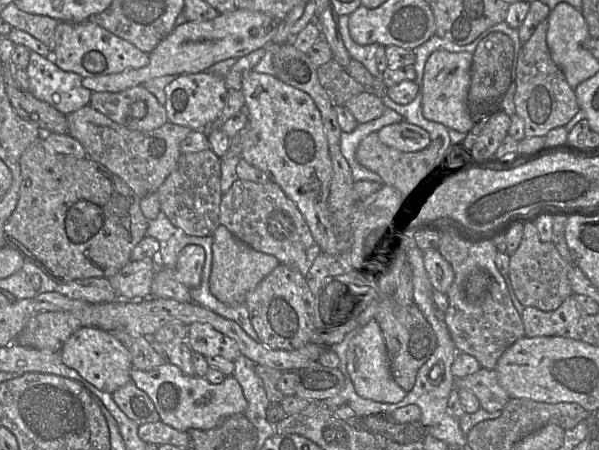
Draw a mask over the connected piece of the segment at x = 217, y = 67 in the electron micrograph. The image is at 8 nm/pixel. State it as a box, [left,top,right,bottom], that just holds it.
[204,48,267,90]

